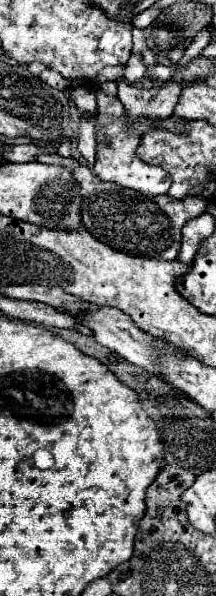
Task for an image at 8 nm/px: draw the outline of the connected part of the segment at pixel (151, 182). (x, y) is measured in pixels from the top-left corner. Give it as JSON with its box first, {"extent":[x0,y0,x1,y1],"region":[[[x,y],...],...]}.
{"extent":[93,112,187,196],"region":[[[123,112],[123,116],[119,120],[115,120],[113,124],[107,124],[101,130],[101,134],[105,136],[105,144],[97,144],[93,172],[101,180],[111,180],[111,182],[115,182],[119,186],[137,190],[137,192],[141,192],[145,196],[167,194],[167,190],[171,188],[171,176],[169,176],[169,172],[165,172],[161,166],[149,166],[149,164],[145,164],[137,156],[137,146],[139,146],[139,140],[143,138],[143,134],[149,132],[149,130],[153,130],[153,128],[165,128],[165,130],[171,130],[171,132],[187,132],[187,126],[183,122],[185,122],[183,118],[171,116],[171,118],[165,118],[165,120],[155,120],[153,124],[149,124],[149,122],[147,124],[145,122],[137,122],[135,130],[129,130],[131,120],[127,118],[127,112]]]}

